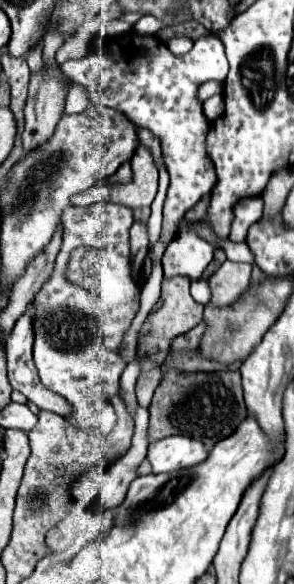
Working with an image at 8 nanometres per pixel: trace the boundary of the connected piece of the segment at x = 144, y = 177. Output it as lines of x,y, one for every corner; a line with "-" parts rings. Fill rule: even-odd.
143,143
137,145
131,157
133,179
131,183
109,183
109,201
125,205
129,209
149,207
157,193
157,167
153,163
153,153

